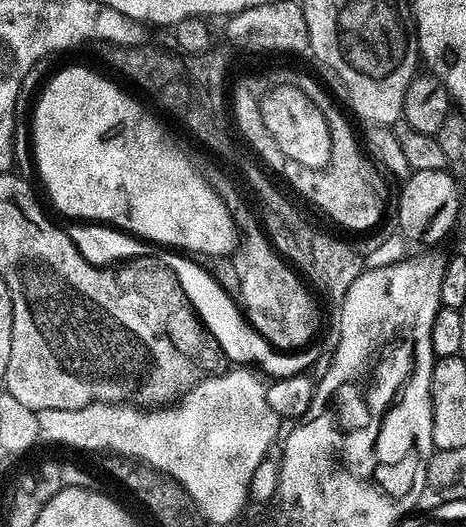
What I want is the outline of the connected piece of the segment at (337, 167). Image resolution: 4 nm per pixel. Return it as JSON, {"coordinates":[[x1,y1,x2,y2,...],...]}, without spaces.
{"coordinates":[[312,74,306,80,306,88,310,88,308,98,314,96,312,102,318,100,316,106,328,122,332,150,330,161,323,168,302,168,301,174,306,176,306,181,301,184,301,199,306,202,311,200,328,219,335,220,340,227,351,228,354,232,366,232,382,220,382,196,378,193,377,182,374,181,376,168,360,143,359,133,357,136,353,126,346,121,347,113,342,113,334,105,333,98,326,93,325,86,319,80,317,75]]}

